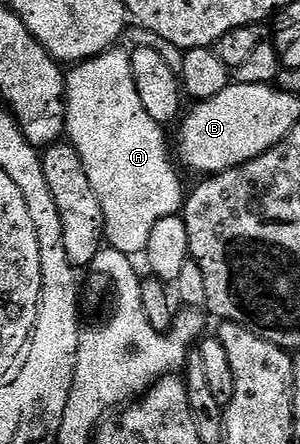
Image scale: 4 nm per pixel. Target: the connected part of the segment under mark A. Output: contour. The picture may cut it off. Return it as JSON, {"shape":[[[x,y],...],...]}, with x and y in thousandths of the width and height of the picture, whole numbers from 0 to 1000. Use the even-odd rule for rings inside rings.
{"shape":[[[387,104],[357,117],[340,117],[333,126],[317,126],[307,135],[280,135],[273,144],[253,144],[220,164],[223,185],[223,295],[220,313],[250,331],[257,347],[270,347],[270,365],[283,374],[283,392],[297,392],[297,410],[310,417],[310,437],[323,437],[323,448],[337,453],[337,473],[343,475],[343,518],[350,541],[367,556],[380,559],[400,579],[450,577],[487,570],[497,554],[497,525],[510,509],[537,500],[537,491],[600,484],[610,475],[610,455],[617,448],[617,421],[597,408],[600,381],[577,358],[577,342],[557,336],[557,306],[547,282],[510,275],[497,266],[483,239],[470,239],[470,218],[457,212],[457,185],[443,185],[443,158],[437,155],[437,117],[410,110],[410,104]]]}

